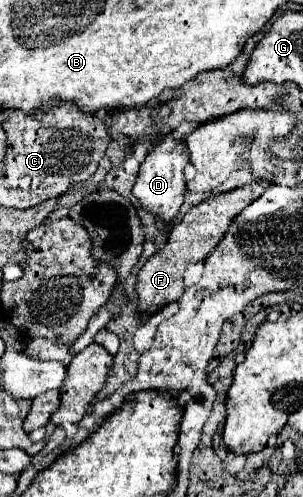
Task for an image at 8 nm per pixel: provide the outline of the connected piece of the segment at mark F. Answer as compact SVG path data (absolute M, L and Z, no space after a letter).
M254 181L246 187L238 187L232 191L226 191L214 199L206 199L200 205L192 207L178 225L172 227L168 235L168 243L162 251L154 253L146 265L138 271L136 281L136 293L138 293L138 311L140 313L156 313L168 303L174 303L182 297L184 285L182 277L188 265L198 263L200 259L206 259L212 249L222 241L224 233L228 231L234 215L238 215L246 205L250 205L254 199L258 199L268 187L268 181Z

